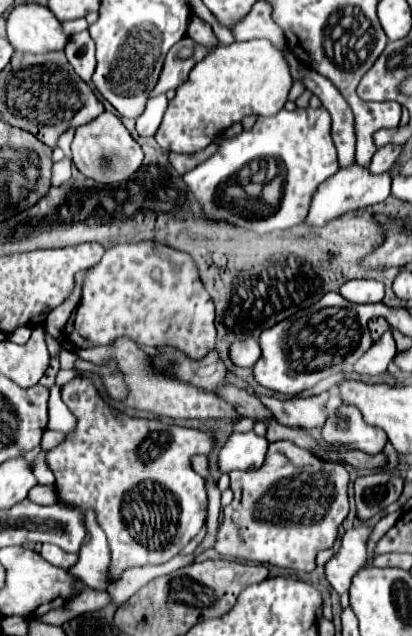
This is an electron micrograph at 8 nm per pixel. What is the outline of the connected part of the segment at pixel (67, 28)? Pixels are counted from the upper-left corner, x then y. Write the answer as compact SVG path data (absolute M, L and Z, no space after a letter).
M76 19L76 21L66 21L66 23L62 23L62 31L64 31L68 37L74 35L74 33L78 33L78 31L82 31L82 29L88 29L86 19Z

